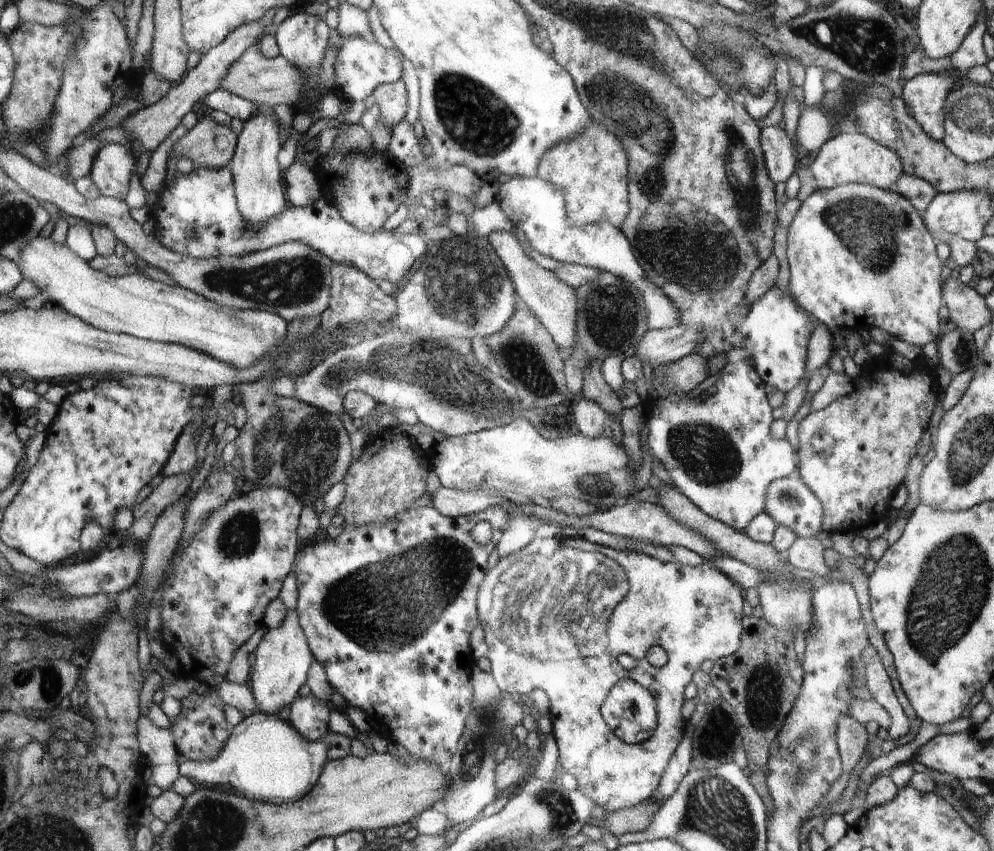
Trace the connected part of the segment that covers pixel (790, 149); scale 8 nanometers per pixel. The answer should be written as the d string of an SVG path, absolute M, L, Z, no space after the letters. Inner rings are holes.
M768 121L764 126L763 155L772 180L778 184L786 182L796 170L796 152L792 139L782 126L773 121Z

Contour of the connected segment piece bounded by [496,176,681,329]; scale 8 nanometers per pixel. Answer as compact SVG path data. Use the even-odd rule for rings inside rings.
M538 176L513 177L501 184L496 200L513 222L514 230L522 230L536 252L563 263L596 267L633 284L641 292L648 329L672 328L681 324L679 306L647 277L627 235L608 223L585 224L581 227L572 225L567 217L566 197L560 188Z

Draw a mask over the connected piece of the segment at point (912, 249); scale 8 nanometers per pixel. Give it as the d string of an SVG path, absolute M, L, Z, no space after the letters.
M848 183L833 189L815 188L815 191L804 202L801 202L800 209L794 220L787 228L787 259L790 273L790 296L804 308L816 323L820 322L828 326L830 330L858 330L858 328L878 327L886 330L888 334L900 340L905 340L914 346L924 346L928 342L934 342L940 334L940 319L938 310L942 299L940 298L940 258L936 256L936 246L922 224L922 218L918 216L918 210L914 205L898 192L881 189L866 183Z

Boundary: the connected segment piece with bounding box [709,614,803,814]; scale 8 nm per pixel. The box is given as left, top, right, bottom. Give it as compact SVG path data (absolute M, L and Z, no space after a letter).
M754 614L742 617L741 646L734 655L713 662L709 676L711 683L722 690L722 698L736 708L740 720L742 745L747 754L751 783L767 803L769 814L772 799L767 787L767 762L773 744L782 730L786 717L795 706L794 700L802 684L802 665L794 650L794 636L790 631L773 627L764 617Z

